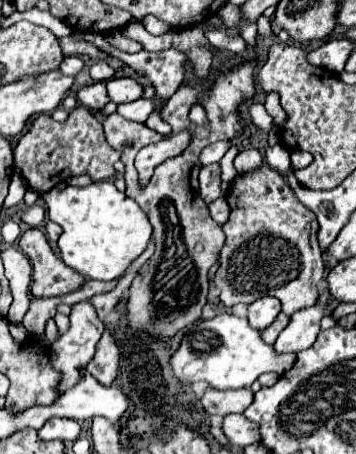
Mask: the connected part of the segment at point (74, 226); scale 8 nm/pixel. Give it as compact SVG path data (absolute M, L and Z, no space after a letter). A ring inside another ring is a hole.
M111 180L105 182L93 182L85 188L77 186L65 186L63 190L53 188L51 192L45 192L43 202L47 204L47 214L49 220L57 222L63 228L63 234L59 236L59 250L61 250L61 260L71 266L75 272L91 278L91 280L117 280L125 274L125 270L135 262L147 248L149 238L151 238L151 222L147 214L141 210L141 206L127 198L123 192L115 188Z

